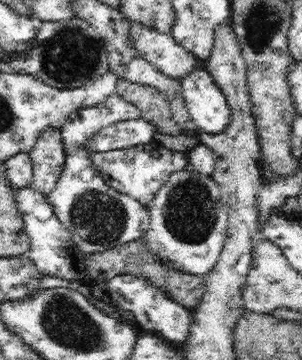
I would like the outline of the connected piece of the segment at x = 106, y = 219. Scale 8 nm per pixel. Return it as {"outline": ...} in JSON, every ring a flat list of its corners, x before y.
{"outline":[[114,92,104,102,98,103,96,106,82,107,80,110,70,113,64,126,60,128,66,164,62,168,62,174,57,181,56,188,47,195,47,200,52,205,57,218,66,225,66,229,72,234,71,240,86,255,92,254,92,252,104,252,104,250,110,250,114,246,122,246,126,242,134,242,134,240,141,239,149,229,150,212,147,205,144,205,144,203,134,197,130,197,130,195,113,190,105,179,101,177,98,170,95,169,95,164,91,159,93,153,85,149,85,144,89,143,89,140,102,128,115,122,136,120,140,117,140,111,136,106,126,102,125,99]]}

